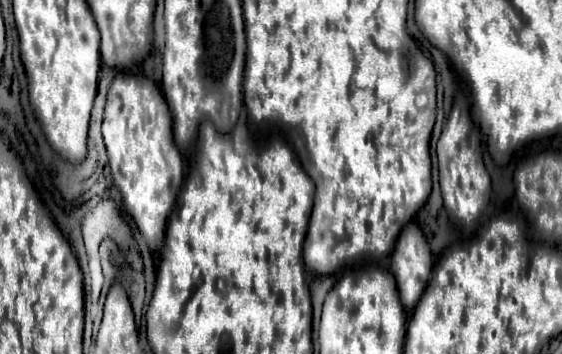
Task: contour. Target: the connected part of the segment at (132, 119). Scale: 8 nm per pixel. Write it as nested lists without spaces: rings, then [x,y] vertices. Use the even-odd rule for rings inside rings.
[[[117,75],[111,89],[109,99],[105,107],[105,119],[103,119],[103,143],[109,157],[109,167],[113,175],[113,183],[121,191],[125,211],[133,217],[139,233],[143,235],[145,243],[149,245],[151,253],[155,253],[163,239],[165,239],[165,225],[167,217],[173,209],[173,203],[177,199],[177,193],[183,183],[183,161],[179,155],[179,149],[171,141],[171,115],[169,109],[161,97],[159,87],[147,79],[147,77],[135,77],[135,75]]]

